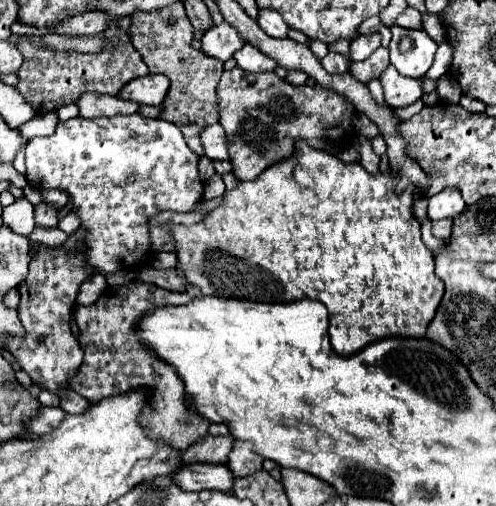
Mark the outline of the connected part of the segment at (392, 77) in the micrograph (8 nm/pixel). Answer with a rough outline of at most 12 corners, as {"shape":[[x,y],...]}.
{"shape":[[392,64],[382,72],[390,108],[422,98],[420,80],[400,74]]}

